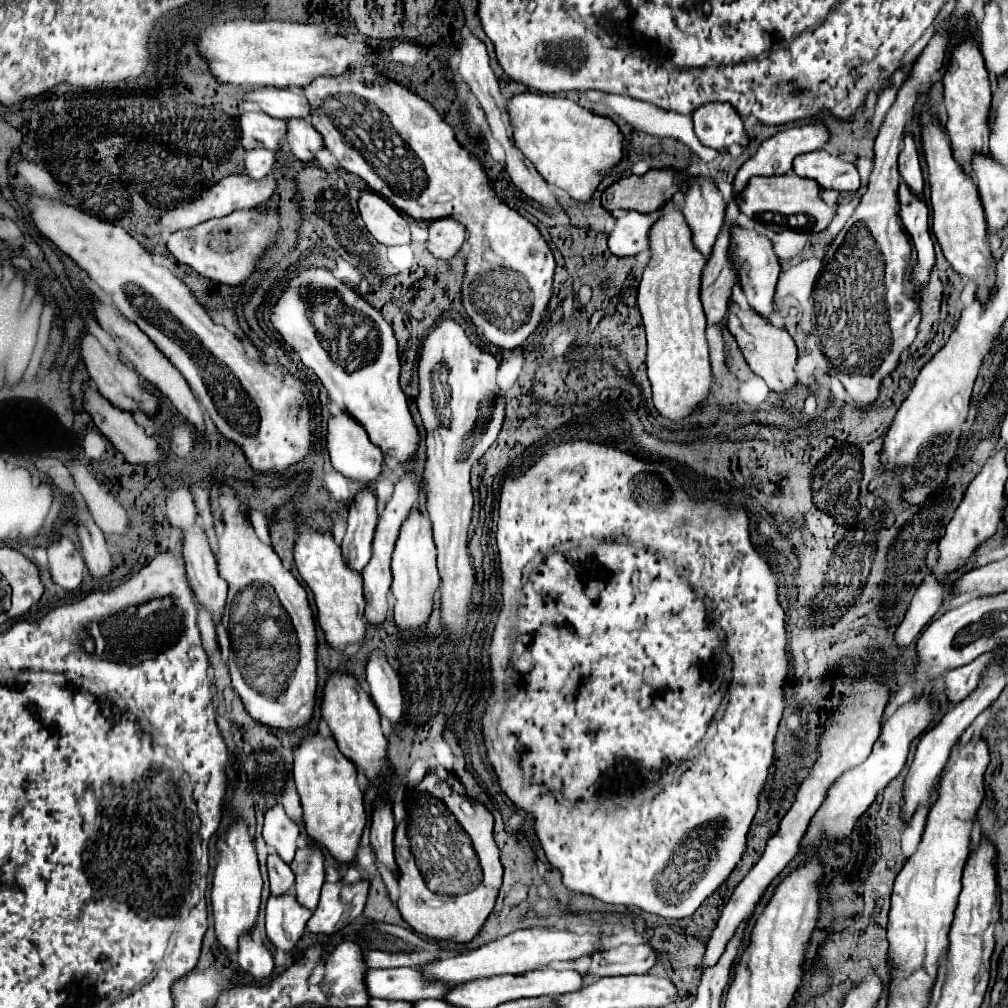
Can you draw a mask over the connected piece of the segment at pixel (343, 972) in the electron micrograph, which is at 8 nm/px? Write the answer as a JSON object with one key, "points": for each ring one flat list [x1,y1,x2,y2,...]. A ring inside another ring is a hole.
{"points":[[345,941,325,955,325,981,333,981,333,997,341,999,349,1007,365,1007,369,993,365,989,365,973,369,967,361,957,361,947,353,941]]}

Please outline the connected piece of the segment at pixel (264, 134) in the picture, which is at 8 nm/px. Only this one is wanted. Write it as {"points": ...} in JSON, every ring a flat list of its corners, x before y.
{"points":[[247,111,239,115,239,127,241,127,241,143,245,149,279,149,279,139,285,137,285,121,273,119,267,113]]}

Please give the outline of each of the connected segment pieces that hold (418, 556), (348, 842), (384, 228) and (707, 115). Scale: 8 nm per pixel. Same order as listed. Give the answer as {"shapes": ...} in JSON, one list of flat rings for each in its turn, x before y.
{"shapes":[[[417,507,411,509,407,519,399,529,399,537,393,551,393,597,395,597,395,623,401,629,409,629,417,623,425,623,431,615,431,601,433,593,439,587,439,573,437,573,437,549,433,545,433,529,431,521,425,513]],[[311,733,293,749,293,777,301,797,309,837,321,843,339,863,351,863,357,857,359,839,367,823,355,765,337,749,333,737]],[[361,191,359,215,367,231,383,245,407,245,409,221,381,195,373,191]],[[707,103,693,113,695,135,705,147,715,151,729,149,731,145,749,145,749,137,743,129,739,113,725,103]]]}

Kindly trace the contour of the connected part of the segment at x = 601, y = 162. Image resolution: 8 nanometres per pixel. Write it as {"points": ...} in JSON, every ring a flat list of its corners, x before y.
{"points":[[521,93,507,103,517,147,545,181,575,201,589,201,603,177,623,157,623,135,609,119,557,95]]}

